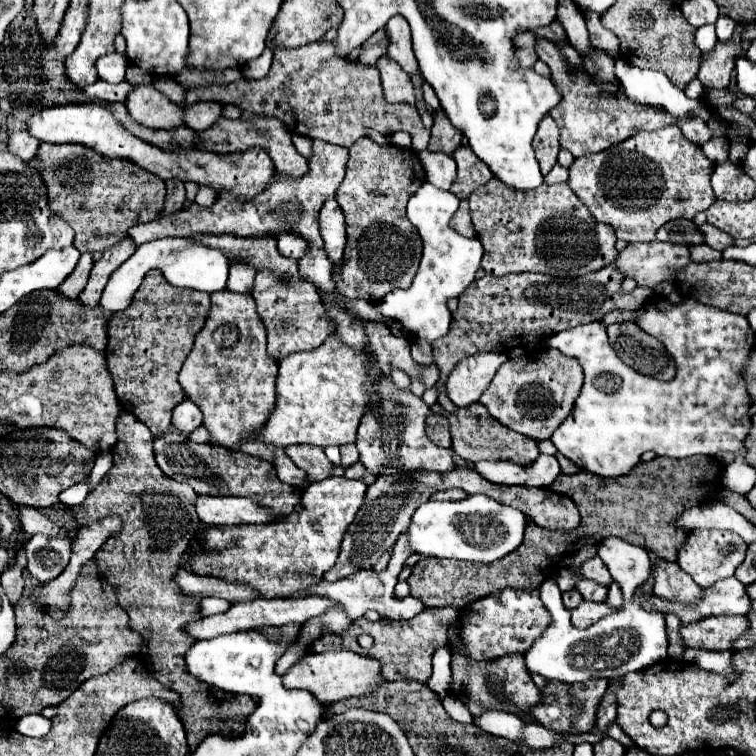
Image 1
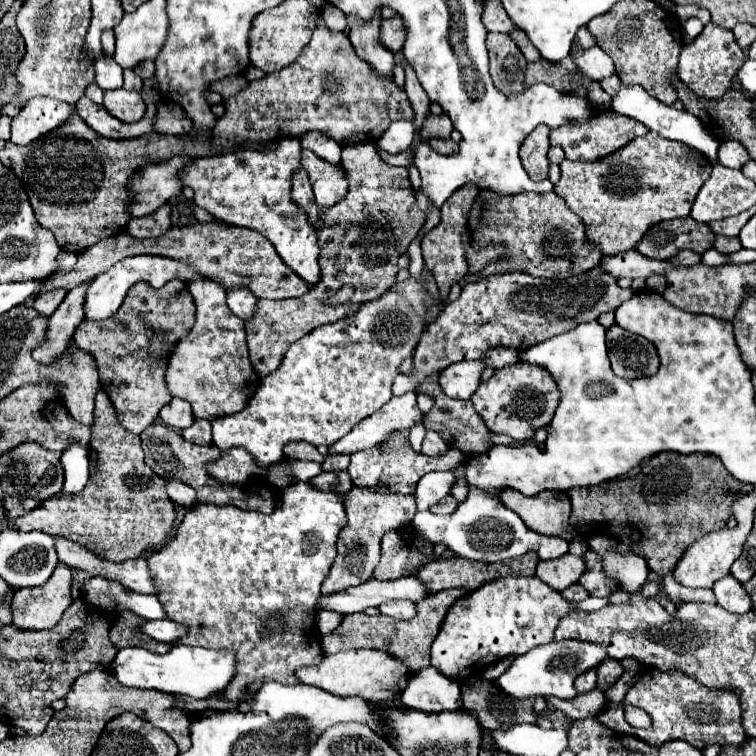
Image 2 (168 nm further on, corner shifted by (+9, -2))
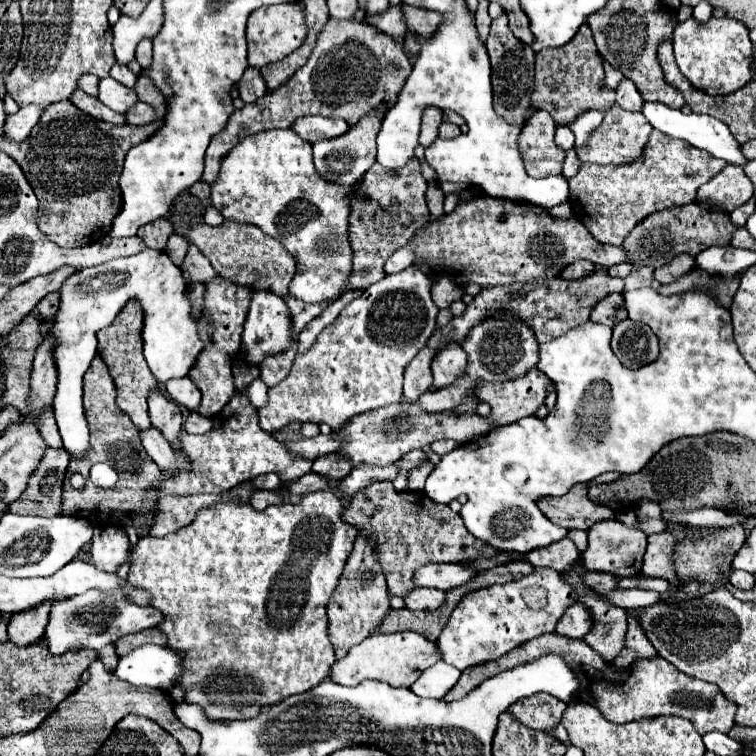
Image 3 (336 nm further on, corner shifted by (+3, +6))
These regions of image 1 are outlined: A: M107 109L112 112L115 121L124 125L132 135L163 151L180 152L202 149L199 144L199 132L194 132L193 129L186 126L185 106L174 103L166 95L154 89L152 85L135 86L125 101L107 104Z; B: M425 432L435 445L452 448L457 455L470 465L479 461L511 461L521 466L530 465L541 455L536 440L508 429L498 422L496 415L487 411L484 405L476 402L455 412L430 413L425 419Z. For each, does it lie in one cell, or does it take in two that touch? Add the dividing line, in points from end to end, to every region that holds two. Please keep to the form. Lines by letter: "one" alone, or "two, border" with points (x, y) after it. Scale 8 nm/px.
A: two, border (124, 101), (127, 112), (145, 126), (163, 130), (171, 130), (182, 125), (185, 126)
B: two, border (443, 413), (449, 424), (451, 447)

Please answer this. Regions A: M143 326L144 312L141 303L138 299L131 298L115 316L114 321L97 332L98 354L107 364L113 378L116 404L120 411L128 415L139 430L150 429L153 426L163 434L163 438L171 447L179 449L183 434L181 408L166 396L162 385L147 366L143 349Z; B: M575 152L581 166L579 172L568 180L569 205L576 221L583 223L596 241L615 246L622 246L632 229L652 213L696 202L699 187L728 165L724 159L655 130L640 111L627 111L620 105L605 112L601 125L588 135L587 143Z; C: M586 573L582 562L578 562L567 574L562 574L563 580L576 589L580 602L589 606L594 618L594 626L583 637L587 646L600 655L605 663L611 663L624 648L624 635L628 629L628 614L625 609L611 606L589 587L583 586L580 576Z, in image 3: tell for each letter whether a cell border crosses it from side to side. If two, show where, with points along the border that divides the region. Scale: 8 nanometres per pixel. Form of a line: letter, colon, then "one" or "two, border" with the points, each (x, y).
A: two, border (161, 389), (154, 390), (147, 400), (147, 412), (152, 425)
B: two, border (653, 128), (648, 135), (640, 156), (631, 162), (623, 164), (581, 162)
C: one

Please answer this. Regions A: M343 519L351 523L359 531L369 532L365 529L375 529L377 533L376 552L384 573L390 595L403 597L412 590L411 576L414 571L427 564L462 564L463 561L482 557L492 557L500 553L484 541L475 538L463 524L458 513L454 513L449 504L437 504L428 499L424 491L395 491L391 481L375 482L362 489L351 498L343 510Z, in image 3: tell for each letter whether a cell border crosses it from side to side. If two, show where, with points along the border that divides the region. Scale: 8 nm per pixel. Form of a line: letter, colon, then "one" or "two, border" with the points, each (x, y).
A: one

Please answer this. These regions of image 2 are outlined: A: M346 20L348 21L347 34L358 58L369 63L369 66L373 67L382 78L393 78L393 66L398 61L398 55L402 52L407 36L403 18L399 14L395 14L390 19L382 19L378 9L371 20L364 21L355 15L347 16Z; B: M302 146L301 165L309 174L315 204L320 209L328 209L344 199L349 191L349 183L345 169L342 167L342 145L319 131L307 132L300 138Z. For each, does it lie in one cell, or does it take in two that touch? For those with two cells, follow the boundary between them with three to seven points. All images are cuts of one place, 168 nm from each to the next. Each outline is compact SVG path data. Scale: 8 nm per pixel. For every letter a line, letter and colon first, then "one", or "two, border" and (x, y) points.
A: two, border (382, 19), (379, 27), (380, 42), (397, 55)
B: two, border (302, 148), (312, 150), (321, 159), (333, 164), (341, 162)

